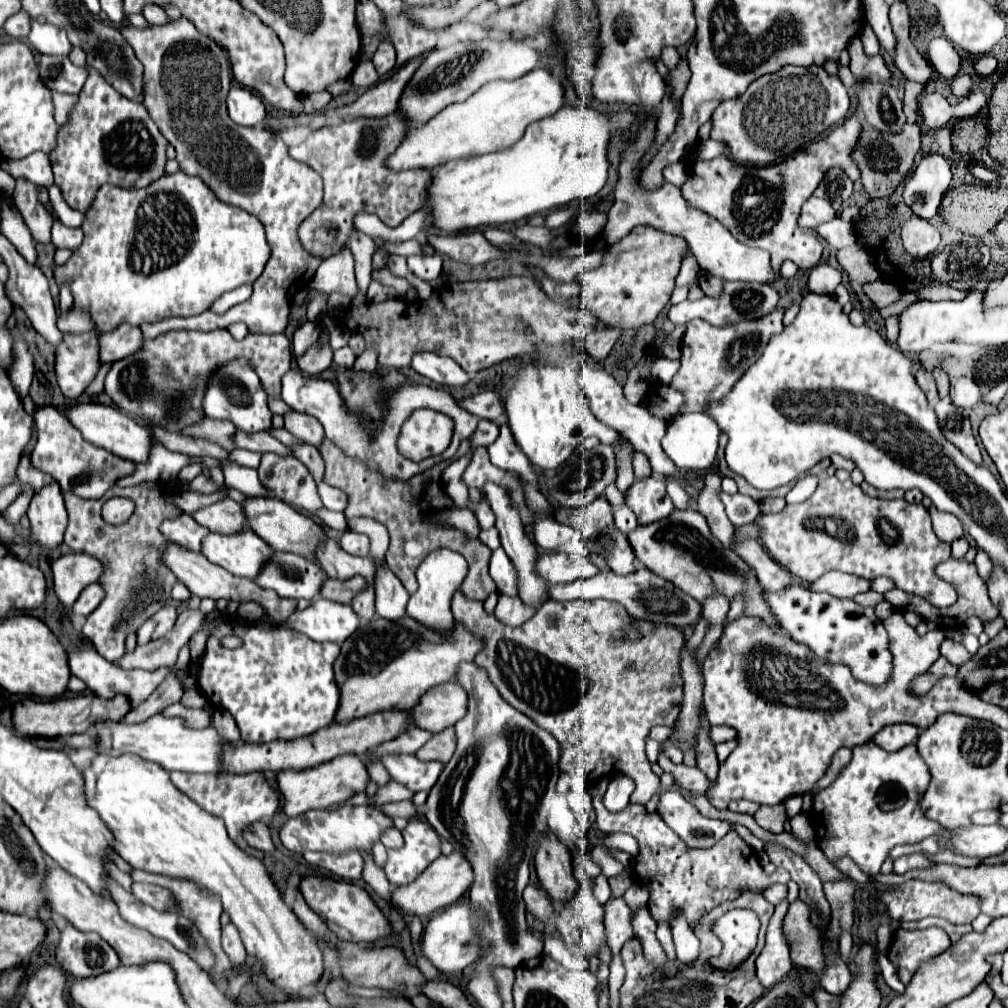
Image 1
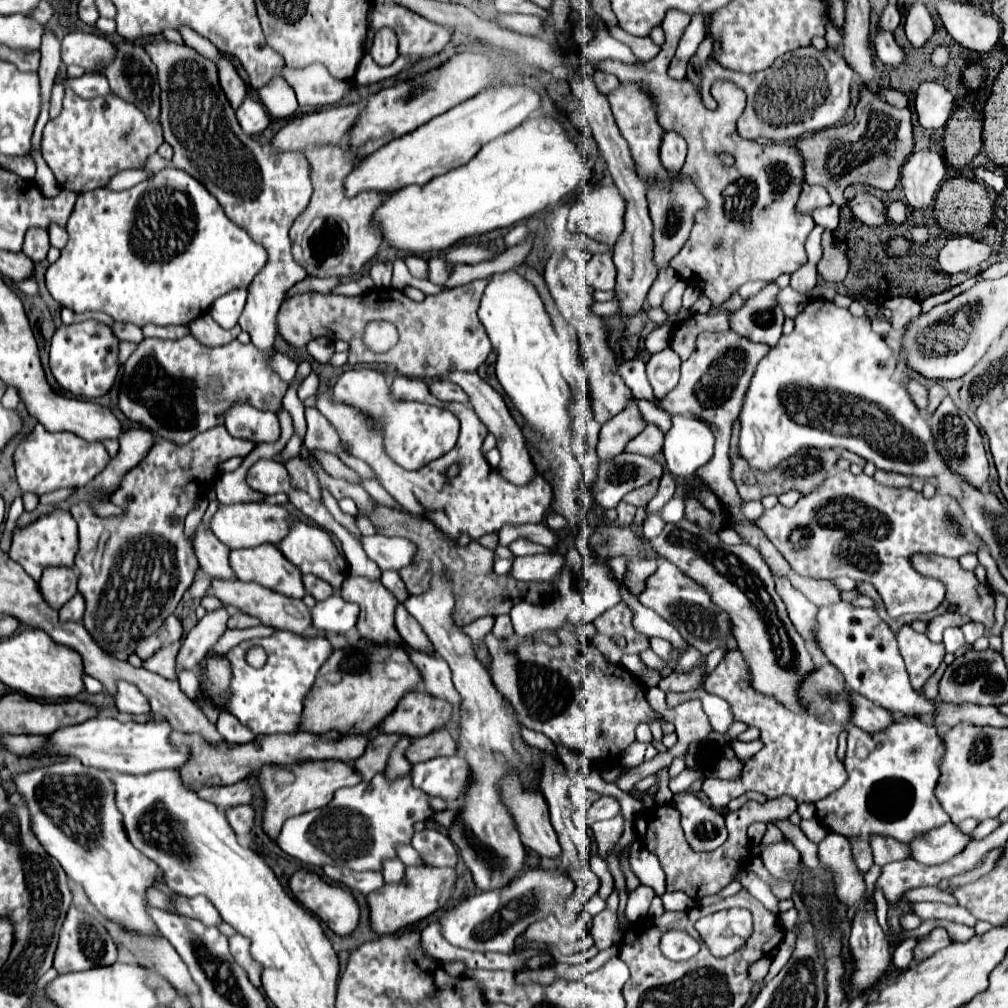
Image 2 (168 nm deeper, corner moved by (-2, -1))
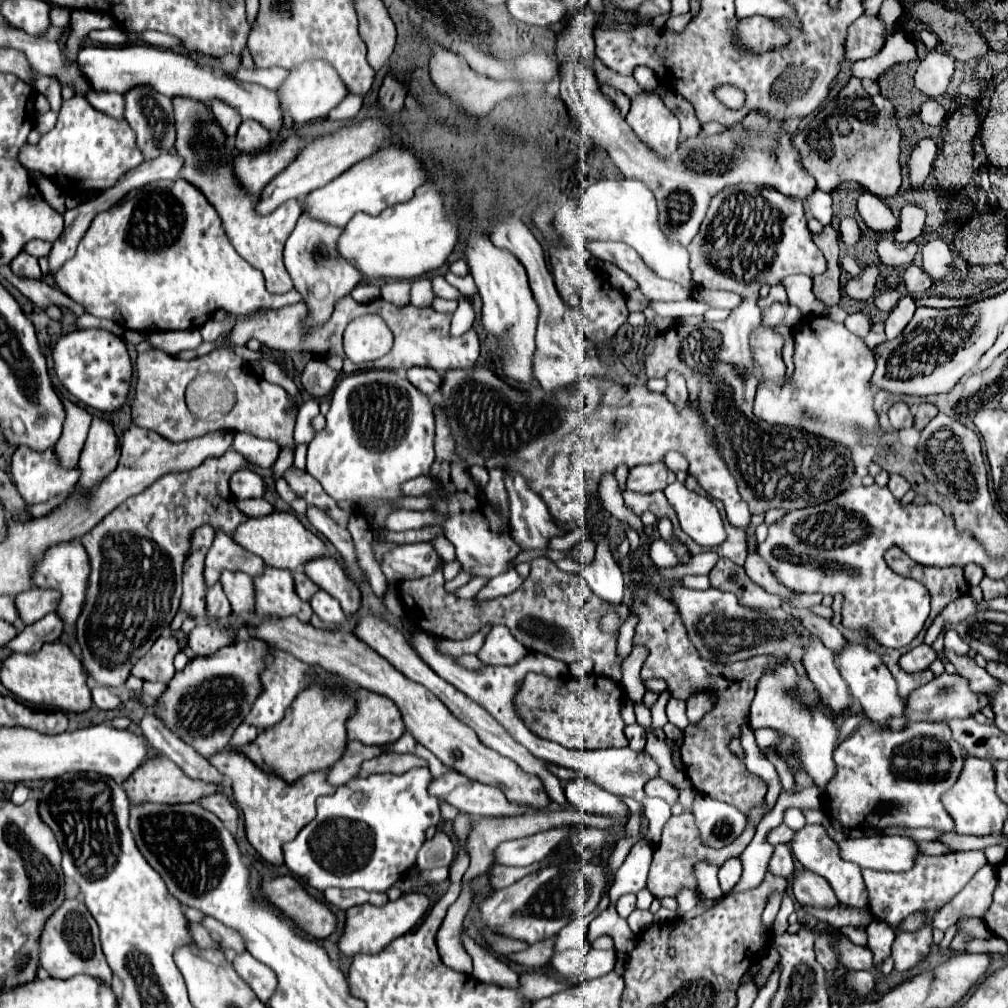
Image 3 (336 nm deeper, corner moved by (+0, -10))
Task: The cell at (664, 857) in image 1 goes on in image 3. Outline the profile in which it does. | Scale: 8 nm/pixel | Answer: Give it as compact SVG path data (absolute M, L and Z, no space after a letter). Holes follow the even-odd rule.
M681 813L679 817L671 817L665 827L663 827L663 835L661 835L661 843L657 845L657 851L653 853L653 863L651 863L651 871L649 871L649 879L647 879L647 889L653 893L653 897L675 897L681 889L695 889L695 877L693 877L693 865L701 859L715 863L715 865L723 865L727 859L731 857L739 857L743 853L743 849L749 845L751 841L751 833L743 833L743 837L737 837L731 845L725 845L721 849L713 849L709 845L705 845L699 837L699 829L693 821L691 813Z

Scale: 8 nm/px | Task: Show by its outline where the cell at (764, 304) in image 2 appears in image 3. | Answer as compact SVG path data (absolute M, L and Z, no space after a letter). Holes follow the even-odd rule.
M763 327L751 339L751 349L755 363L761 367L763 379L783 385L783 377L785 377L785 363L781 359L783 339L777 333L773 333L771 327Z

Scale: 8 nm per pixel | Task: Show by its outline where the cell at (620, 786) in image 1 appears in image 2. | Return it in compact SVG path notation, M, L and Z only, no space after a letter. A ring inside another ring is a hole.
M601 796L589 810L587 818L585 818L585 826L589 828L593 822L599 822L599 820L611 820L615 816L621 814L621 804L617 798L613 796Z

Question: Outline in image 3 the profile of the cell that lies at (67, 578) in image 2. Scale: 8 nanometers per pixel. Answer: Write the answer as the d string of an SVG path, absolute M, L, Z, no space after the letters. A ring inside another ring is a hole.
M33 587L31 591L23 591L15 595L15 607L23 625L31 625L43 619L47 613L57 609L59 593L53 589L39 589Z

